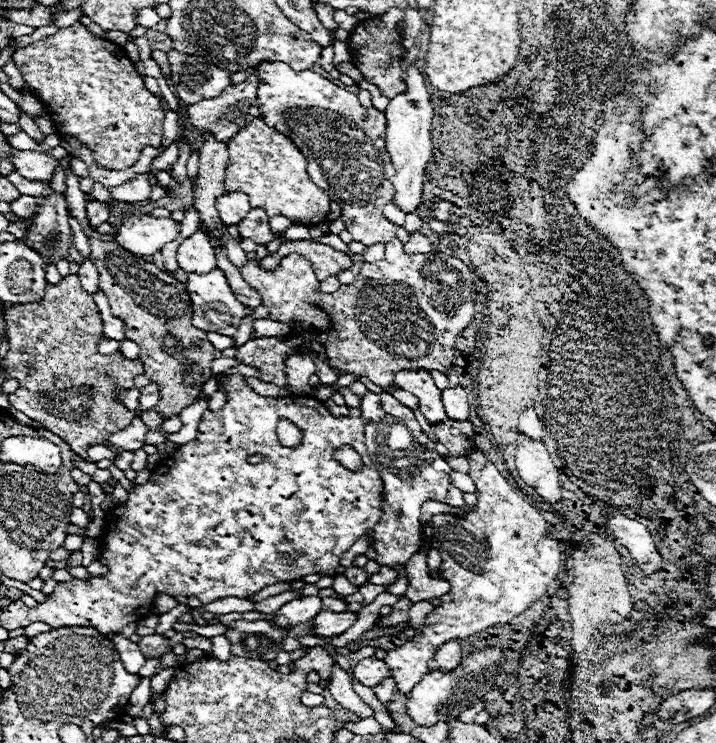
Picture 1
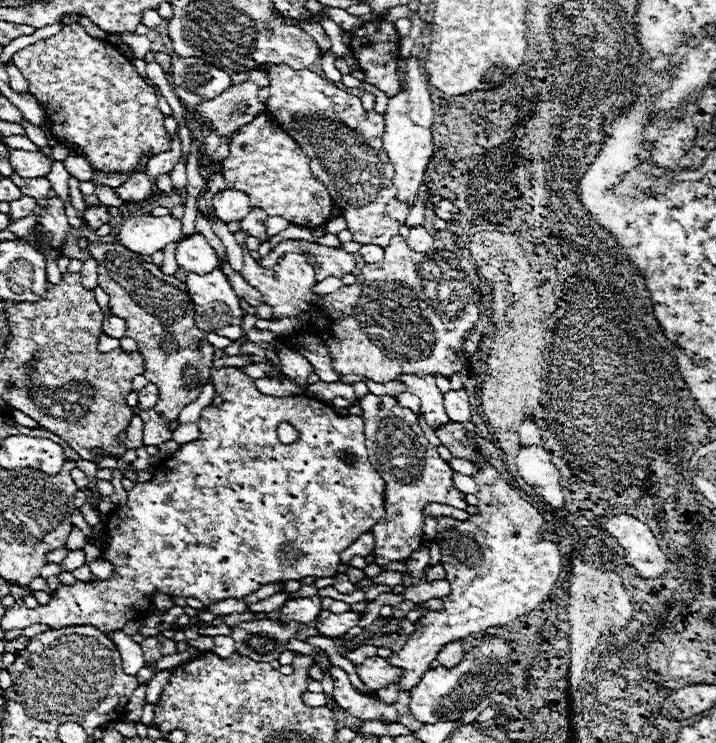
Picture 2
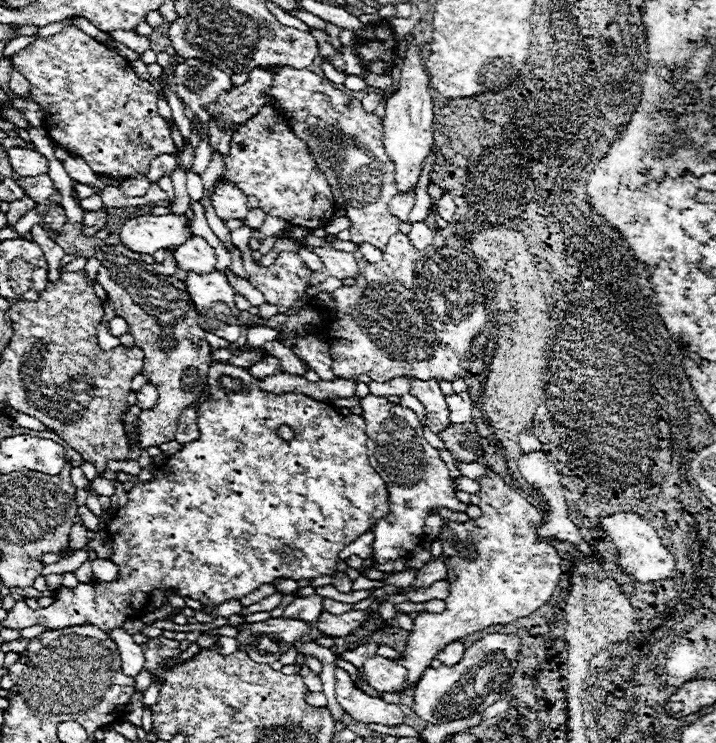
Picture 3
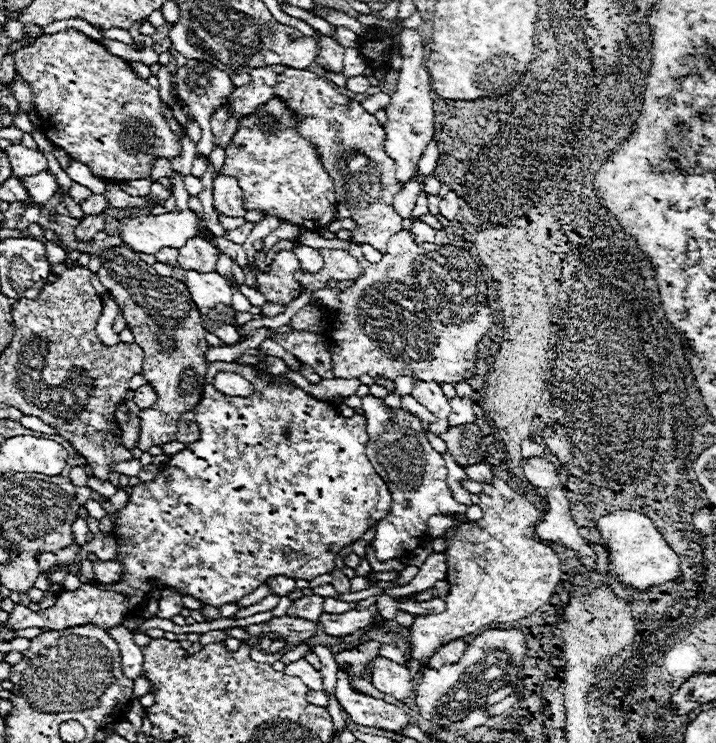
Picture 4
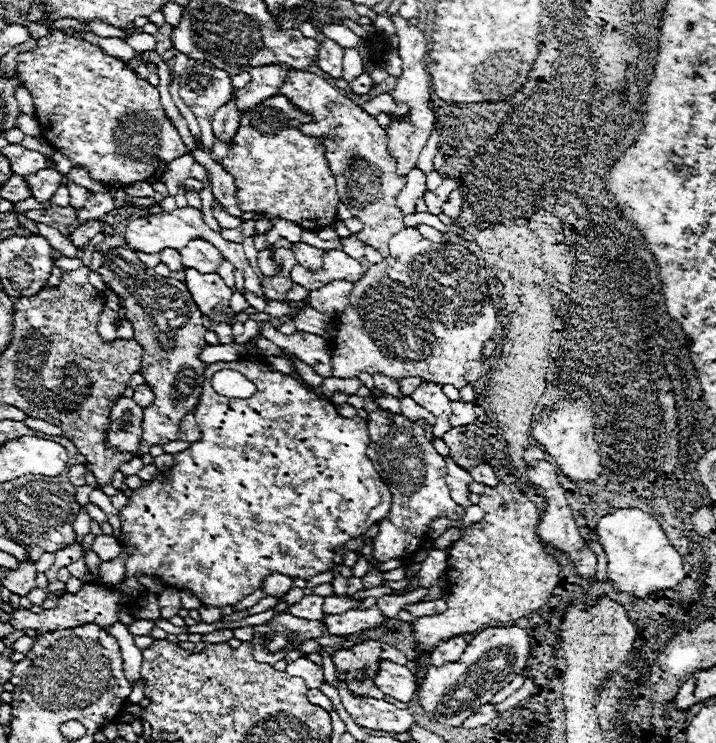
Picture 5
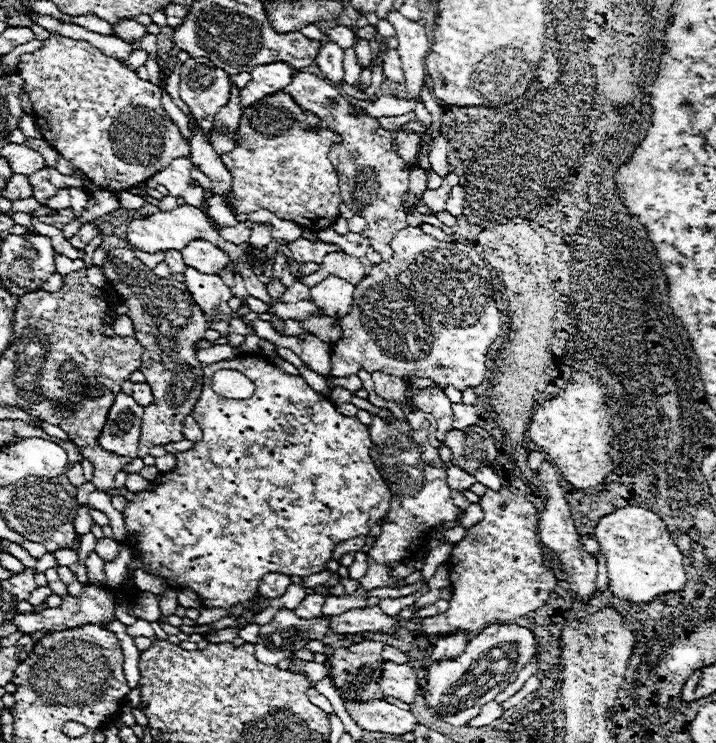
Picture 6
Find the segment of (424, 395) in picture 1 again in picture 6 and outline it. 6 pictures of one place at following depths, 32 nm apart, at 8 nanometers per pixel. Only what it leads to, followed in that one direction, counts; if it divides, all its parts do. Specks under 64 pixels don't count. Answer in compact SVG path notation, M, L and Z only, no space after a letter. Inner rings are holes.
M428 386L428 388L420 388L412 394L412 400L418 408L422 408L424 412L434 414L438 428L436 428L436 438L444 440L446 432L450 432L452 424L452 408L450 408L450 400L446 398L446 394L440 388Z

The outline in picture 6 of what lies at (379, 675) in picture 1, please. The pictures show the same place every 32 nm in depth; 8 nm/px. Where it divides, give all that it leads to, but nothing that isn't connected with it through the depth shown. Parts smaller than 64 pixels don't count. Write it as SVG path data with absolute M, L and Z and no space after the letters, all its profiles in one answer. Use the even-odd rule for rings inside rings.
M384 662L380 688L386 696L394 696L402 702L414 702L418 696L418 676L416 670L406 664Z

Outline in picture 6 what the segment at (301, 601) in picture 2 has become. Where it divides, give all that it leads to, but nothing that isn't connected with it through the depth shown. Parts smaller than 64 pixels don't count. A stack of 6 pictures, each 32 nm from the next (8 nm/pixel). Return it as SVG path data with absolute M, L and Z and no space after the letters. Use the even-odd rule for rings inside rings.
M310 594L310 596L306 596L306 598L300 602L300 606L294 608L294 614L296 614L296 616L302 616L302 618L306 618L306 620L310 620L310 618L320 618L320 616L324 616L324 614L322 614L324 602L326 602L326 596L322 596L322 594Z

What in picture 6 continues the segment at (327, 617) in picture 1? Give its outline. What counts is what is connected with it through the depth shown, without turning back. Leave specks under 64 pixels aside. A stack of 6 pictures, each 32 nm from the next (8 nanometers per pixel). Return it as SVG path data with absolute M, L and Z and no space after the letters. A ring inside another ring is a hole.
M378 606L350 610L330 618L330 630L334 634L360 634L360 632L396 632L396 618L384 614Z

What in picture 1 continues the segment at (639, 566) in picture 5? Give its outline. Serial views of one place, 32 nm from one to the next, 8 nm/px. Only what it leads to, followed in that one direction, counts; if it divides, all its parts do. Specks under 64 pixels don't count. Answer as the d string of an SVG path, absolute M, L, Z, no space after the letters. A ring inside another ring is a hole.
M614 516L608 520L608 528L612 536L616 536L620 544L624 544L630 550L630 556L646 574L654 574L658 570L662 556L658 554L652 536L644 524L626 516Z

